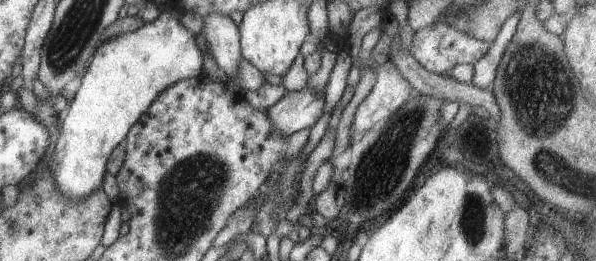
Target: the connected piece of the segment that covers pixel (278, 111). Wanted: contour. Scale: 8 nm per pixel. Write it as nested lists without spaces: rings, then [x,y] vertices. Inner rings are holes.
[[[308,84],[300,91],[287,90],[284,97],[266,111],[271,124],[284,137],[300,129],[311,129],[323,117],[325,91],[319,94]]]

